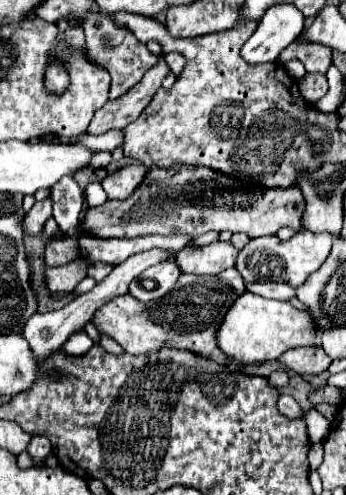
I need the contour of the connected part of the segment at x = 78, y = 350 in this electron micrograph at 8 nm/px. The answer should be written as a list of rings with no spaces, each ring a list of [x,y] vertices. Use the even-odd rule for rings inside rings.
[[[75,332],[61,346],[61,350],[67,352],[67,354],[73,354],[73,356],[83,356],[91,346],[93,346],[93,342],[91,342],[91,338],[85,332]]]

